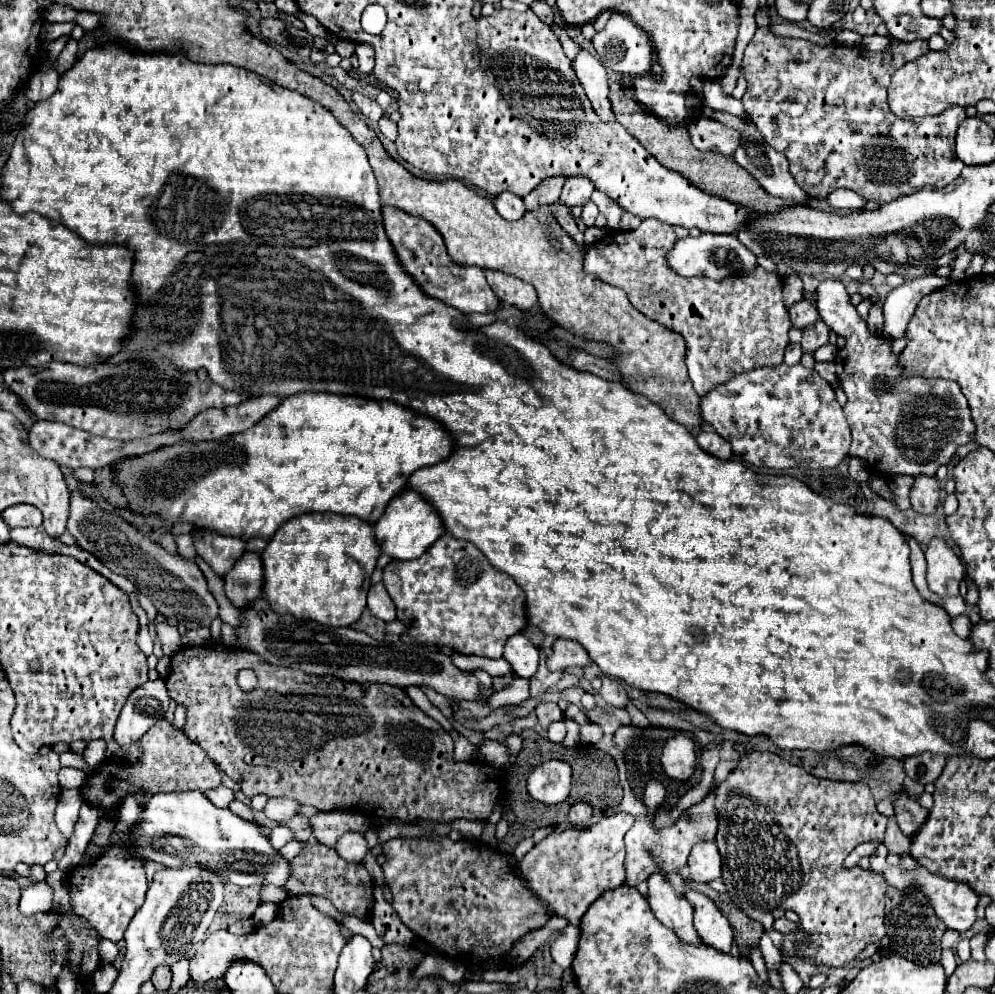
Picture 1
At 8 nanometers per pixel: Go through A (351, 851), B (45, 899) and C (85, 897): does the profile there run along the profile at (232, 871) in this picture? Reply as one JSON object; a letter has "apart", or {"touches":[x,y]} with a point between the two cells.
{"A":"apart","B":"apart","C":{"touches":[135,857]}}

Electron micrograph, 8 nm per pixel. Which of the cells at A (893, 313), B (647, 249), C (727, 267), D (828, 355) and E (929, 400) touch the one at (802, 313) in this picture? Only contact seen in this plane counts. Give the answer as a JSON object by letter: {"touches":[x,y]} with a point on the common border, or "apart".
{"A":"apart","B":{"touches":[789,317]},"C":"apart","D":"apart","E":{"touches":[817,309]}}

